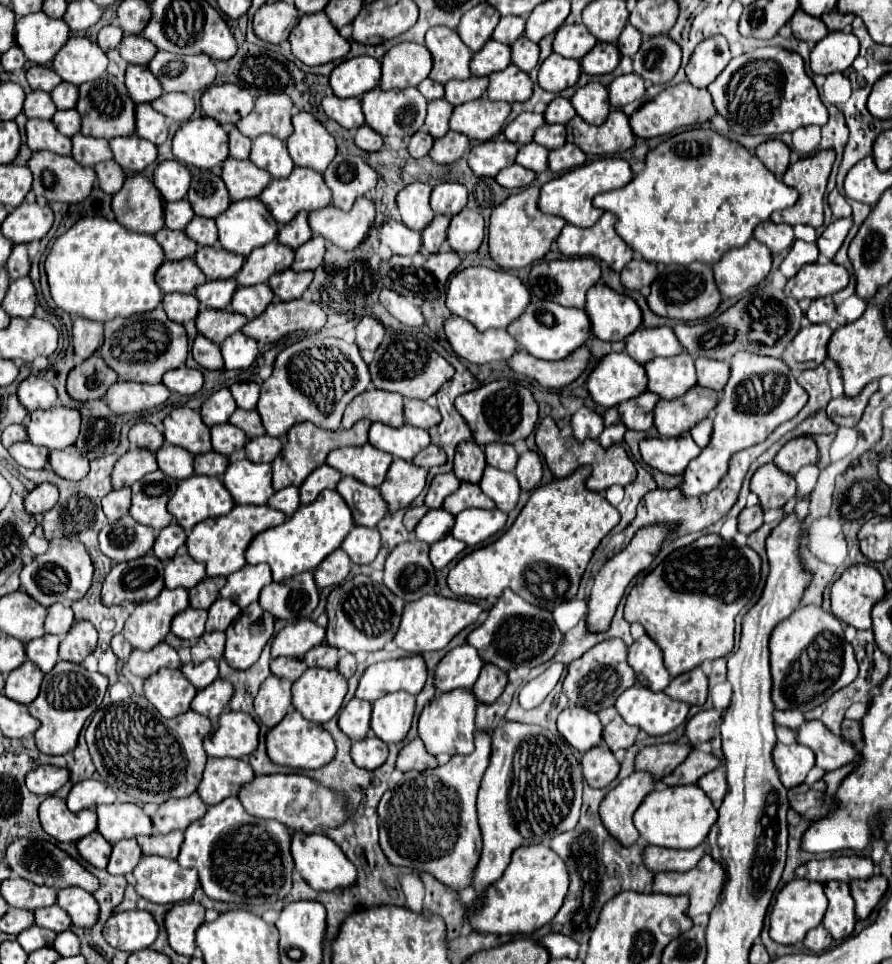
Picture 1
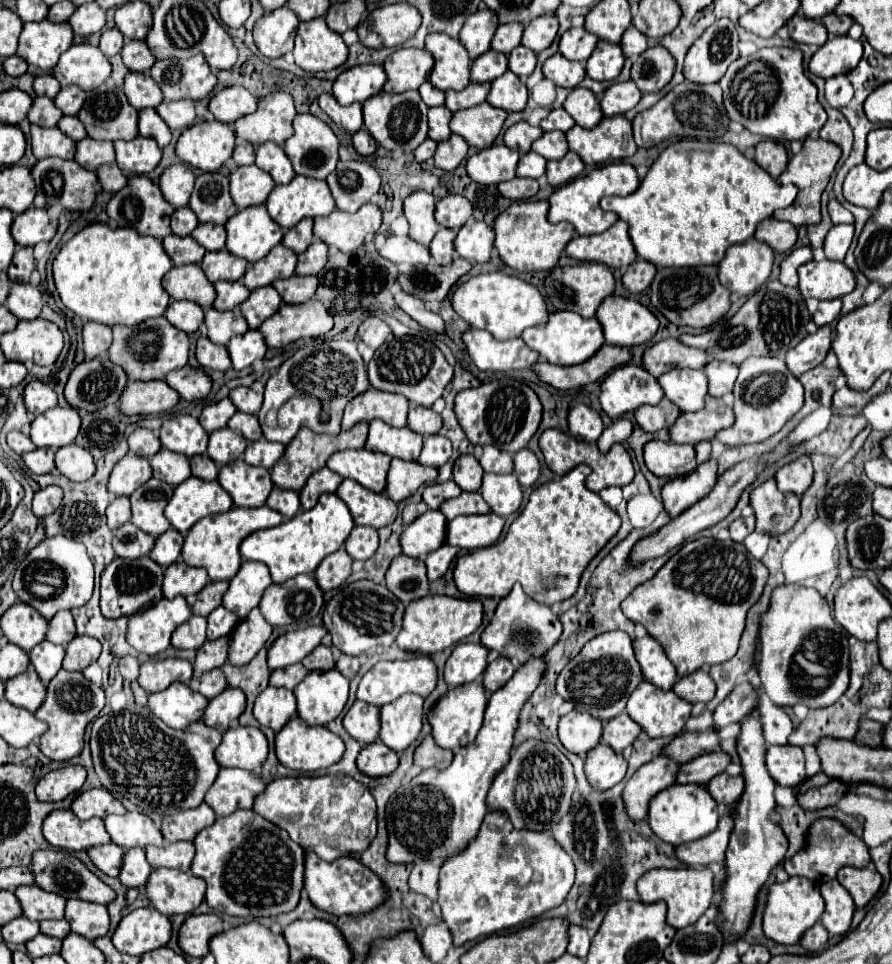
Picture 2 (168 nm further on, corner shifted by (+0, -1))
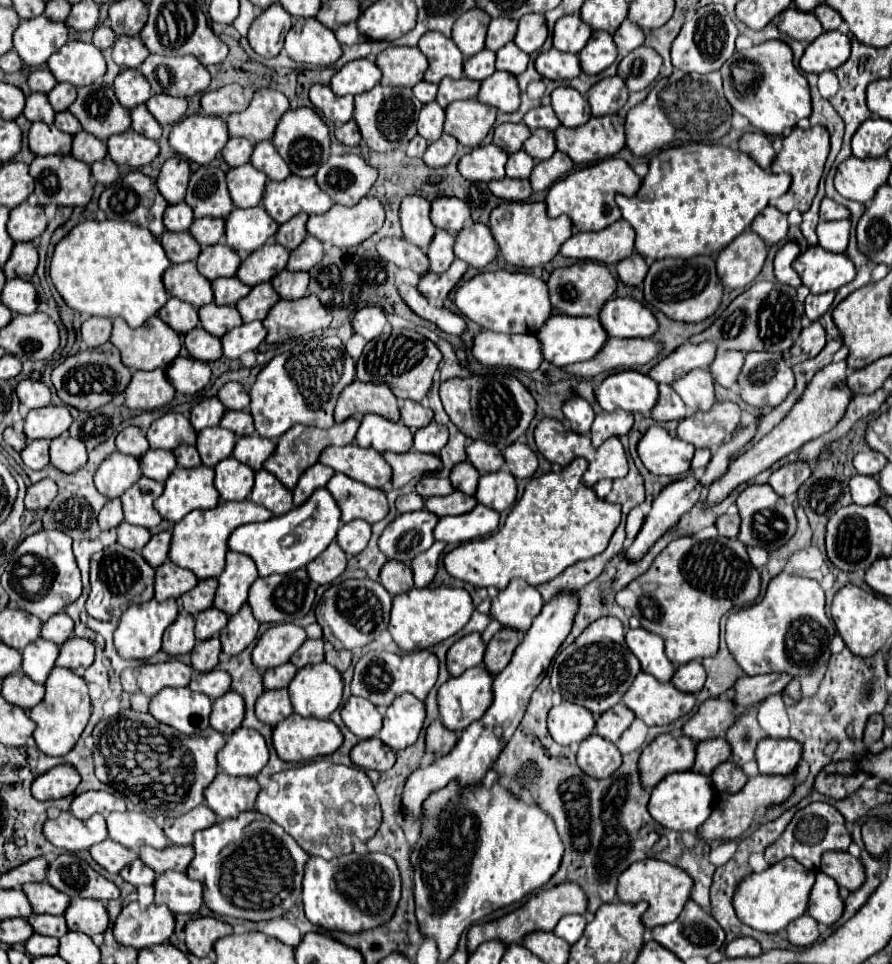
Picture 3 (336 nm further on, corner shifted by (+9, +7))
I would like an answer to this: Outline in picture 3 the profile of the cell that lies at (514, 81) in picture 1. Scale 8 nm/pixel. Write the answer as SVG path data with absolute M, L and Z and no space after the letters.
M495 71L491 77L481 81L477 99L485 105L497 107L499 111L513 113L519 107L519 87L515 75L507 71Z

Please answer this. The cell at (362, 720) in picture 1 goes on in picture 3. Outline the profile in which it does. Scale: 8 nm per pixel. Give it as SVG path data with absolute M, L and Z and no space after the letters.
M351 695L343 705L341 717L347 729L359 739L371 739L381 729L381 713L377 707L373 703L367 703L367 699L359 699L355 695Z

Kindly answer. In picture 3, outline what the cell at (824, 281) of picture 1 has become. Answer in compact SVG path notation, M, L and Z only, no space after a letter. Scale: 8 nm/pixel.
M813 245L801 253L793 261L793 269L815 295L837 291L855 279L855 267L849 257L845 253L825 251L821 245Z

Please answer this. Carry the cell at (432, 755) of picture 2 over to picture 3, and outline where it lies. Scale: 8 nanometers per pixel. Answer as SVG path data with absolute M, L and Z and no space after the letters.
M435 719L435 721L427 727L427 731L425 731L425 747L427 747L427 751L431 751L431 753L441 753L441 755L445 755L445 753L451 751L451 747L455 745L455 741L457 741L455 733L449 731L449 729L445 729L439 719Z

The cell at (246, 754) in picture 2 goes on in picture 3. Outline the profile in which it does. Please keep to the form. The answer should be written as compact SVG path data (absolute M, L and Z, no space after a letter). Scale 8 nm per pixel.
M239 727L227 737L227 743L217 755L219 769L229 775L257 775L269 759L269 749L263 735L249 727Z

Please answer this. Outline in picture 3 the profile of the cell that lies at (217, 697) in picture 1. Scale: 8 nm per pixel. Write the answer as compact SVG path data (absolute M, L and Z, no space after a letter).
M227 691L227 695L221 695L219 699L213 701L209 725L223 735L231 735L241 725L243 715L245 715L243 697L235 695L235 691Z

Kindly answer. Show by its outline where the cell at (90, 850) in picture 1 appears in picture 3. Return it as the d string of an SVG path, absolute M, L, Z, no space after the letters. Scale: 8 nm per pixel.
M105 839L103 843L97 843L95 847L89 849L91 857L95 863L99 863L103 869L107 869L109 873L119 873L125 865L129 865L133 859L137 859L137 853L111 841Z

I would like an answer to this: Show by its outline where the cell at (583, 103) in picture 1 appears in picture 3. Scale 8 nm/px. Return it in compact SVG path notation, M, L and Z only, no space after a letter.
M557 87L551 93L551 105L565 127L579 127L591 119L591 107L587 99L573 87Z

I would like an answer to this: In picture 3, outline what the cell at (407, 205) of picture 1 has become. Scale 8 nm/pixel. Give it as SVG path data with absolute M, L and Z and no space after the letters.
M421 195L403 197L399 217L405 239L421 249L427 249L435 235L435 225L429 219L429 201Z

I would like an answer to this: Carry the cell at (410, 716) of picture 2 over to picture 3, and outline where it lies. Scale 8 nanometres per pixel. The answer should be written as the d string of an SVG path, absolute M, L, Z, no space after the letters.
M399 695L383 715L379 739L391 749L399 751L413 745L425 721L425 705L415 695Z

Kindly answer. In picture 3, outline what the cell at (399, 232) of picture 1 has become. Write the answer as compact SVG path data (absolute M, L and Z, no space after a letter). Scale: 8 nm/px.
M385 237L377 243L377 251L383 259L395 263L399 268L396 275L396 286L401 283L409 283L417 287L419 277L427 273L429 259L423 253L421 247L415 247L413 243L407 243L403 237Z

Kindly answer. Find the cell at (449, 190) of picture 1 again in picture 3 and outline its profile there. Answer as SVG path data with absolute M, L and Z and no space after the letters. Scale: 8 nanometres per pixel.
M435 197L431 201L431 221L437 229L457 233L469 221L469 207L457 197Z

